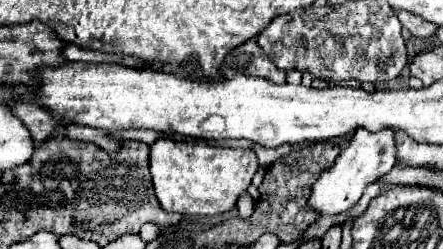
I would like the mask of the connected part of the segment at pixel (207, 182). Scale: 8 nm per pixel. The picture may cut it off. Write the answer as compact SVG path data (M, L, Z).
M159 138L151 144L149 168L153 176L153 188L167 212L179 212L185 216L219 214L235 206L239 194L249 188L253 174L259 168L253 150L231 150L221 146L187 144L169 138Z

